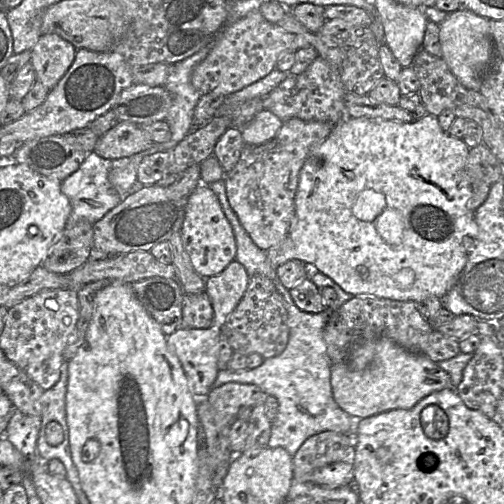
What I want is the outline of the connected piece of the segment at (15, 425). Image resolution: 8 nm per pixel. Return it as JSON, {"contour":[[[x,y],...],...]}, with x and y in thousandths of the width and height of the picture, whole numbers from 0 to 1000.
{"contour":[[[28,813],[8,865],[46,905],[65,907],[73,895],[79,847],[79,825],[60,825]]]}

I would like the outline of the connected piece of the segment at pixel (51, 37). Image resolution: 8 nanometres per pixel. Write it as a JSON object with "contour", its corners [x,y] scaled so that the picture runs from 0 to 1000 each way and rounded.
{"contour":[[[83,67],[63,97],[71,157],[103,179],[143,129],[153,97],[113,67]]]}

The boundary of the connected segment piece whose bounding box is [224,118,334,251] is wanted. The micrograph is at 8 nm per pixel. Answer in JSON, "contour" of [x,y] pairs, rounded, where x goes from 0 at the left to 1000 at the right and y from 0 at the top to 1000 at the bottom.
{"contour":[[[577,234],[562,242],[548,270],[516,288],[484,288],[464,333],[446,345],[444,361],[456,409],[502,480],[520,496],[554,486],[575,460],[585,417],[585,387],[595,339],[619,300],[659,262],[663,250],[637,240]]]}

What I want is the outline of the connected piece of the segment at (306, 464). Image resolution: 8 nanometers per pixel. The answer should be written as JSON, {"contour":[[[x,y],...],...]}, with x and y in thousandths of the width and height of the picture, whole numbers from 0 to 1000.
{"contour":[[[643,855],[613,867],[579,909],[581,948],[653,968],[700,960],[704,873],[700,865],[661,855]]]}

